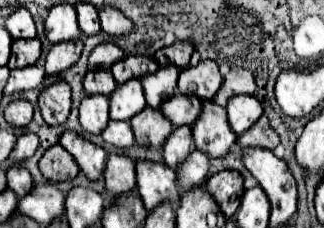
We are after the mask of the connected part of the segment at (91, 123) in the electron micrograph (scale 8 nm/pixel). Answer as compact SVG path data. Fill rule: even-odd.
M85 96L79 108L79 122L85 132L101 134L109 124L109 98L107 96Z

